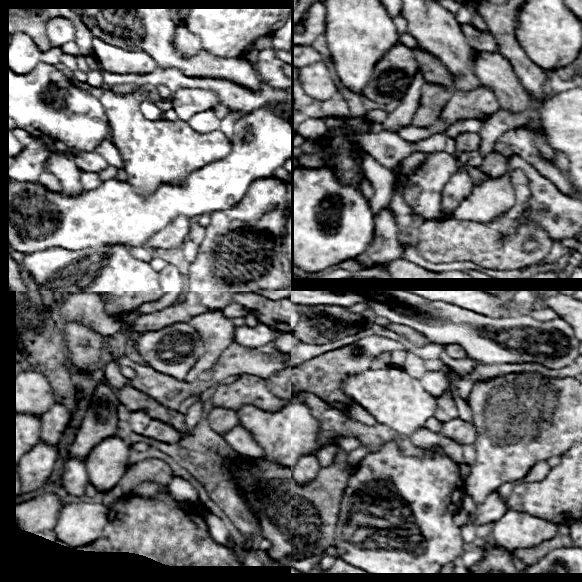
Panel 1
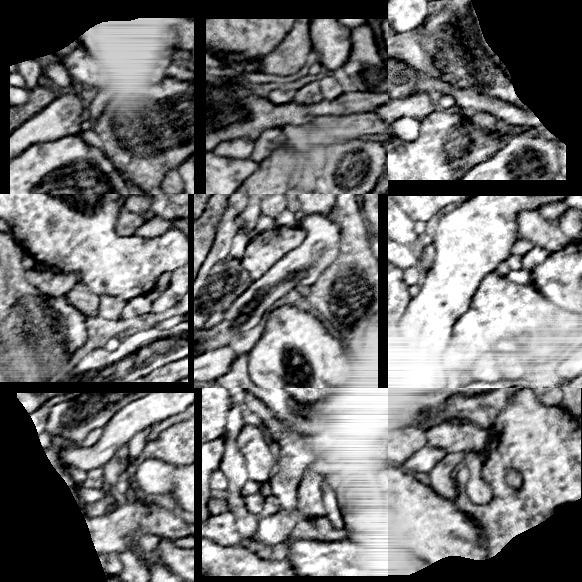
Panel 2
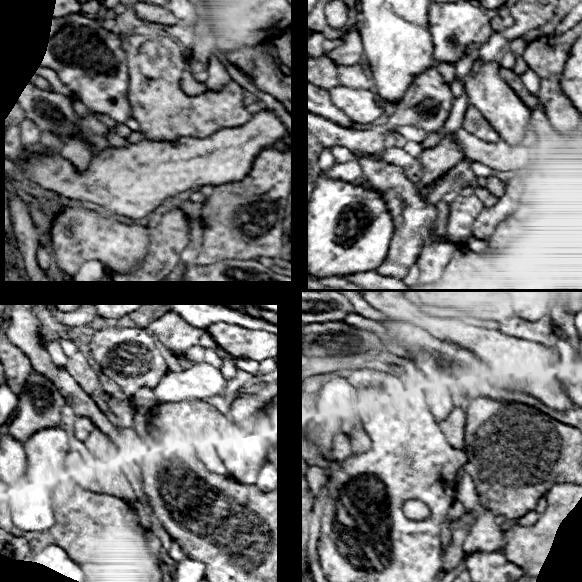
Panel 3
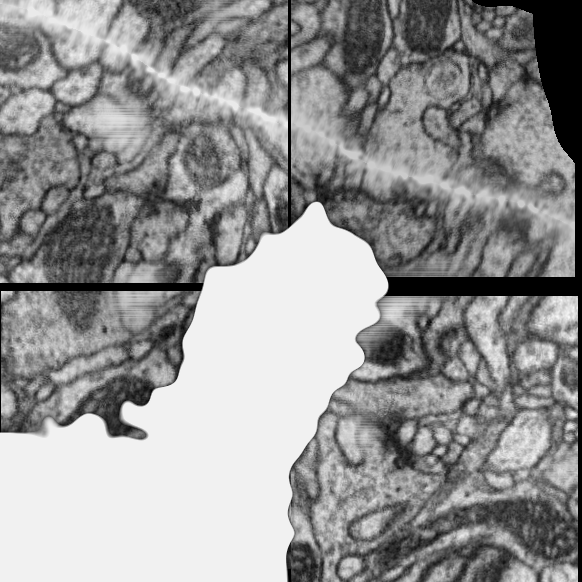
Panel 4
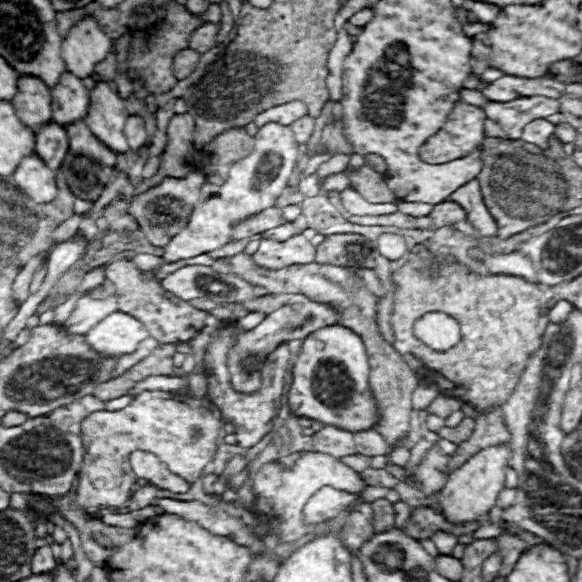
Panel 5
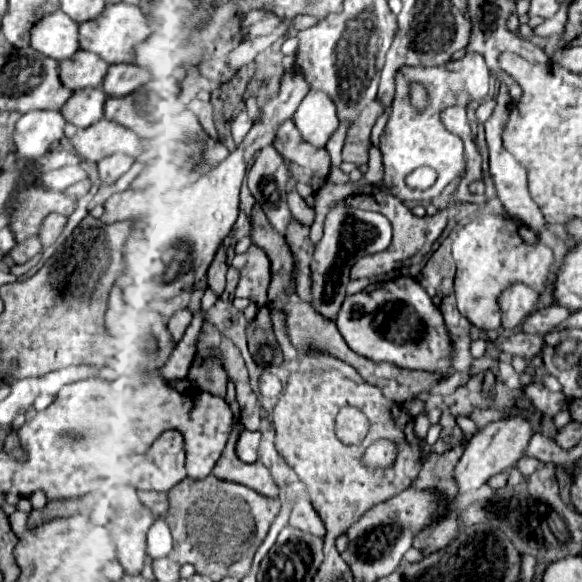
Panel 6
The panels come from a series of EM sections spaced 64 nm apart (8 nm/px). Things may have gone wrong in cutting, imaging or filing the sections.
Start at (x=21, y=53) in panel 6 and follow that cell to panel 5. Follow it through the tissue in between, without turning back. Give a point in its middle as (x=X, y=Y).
(x=24, y=23)

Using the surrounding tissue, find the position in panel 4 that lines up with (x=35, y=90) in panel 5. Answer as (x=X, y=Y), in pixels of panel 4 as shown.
(x=73, y=53)

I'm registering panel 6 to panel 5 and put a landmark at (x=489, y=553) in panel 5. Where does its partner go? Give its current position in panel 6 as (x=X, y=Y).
(x=570, y=446)

